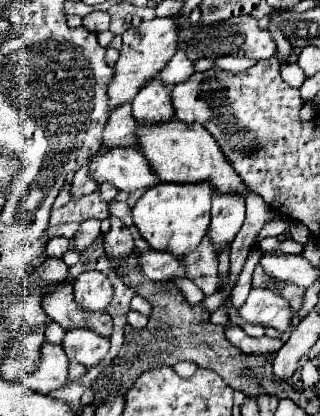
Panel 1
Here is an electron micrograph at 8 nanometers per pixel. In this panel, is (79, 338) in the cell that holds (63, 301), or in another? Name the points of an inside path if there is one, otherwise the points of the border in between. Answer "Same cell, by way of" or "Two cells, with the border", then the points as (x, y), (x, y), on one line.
Two cells, with the border (66, 331), (75, 330), (75, 328), (86, 328), (87, 330), (95, 331), (97, 334), (103, 336), (103, 338), (108, 338), (109, 340)

